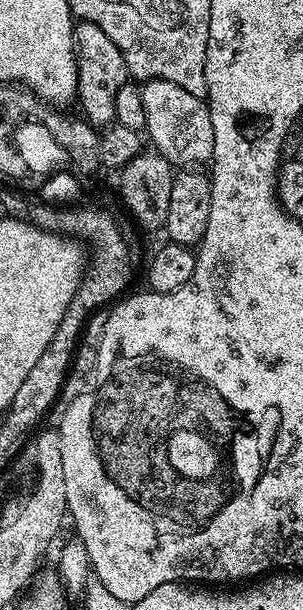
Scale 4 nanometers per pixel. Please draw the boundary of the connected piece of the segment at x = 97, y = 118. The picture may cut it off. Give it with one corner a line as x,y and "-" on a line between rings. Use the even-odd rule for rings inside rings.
79,20
75,25
75,57
77,58
77,80
79,94
77,104
80,104
81,115
92,126
110,126
116,123
115,99
117,90
129,82
125,58
121,58
121,50
97,26
88,20

